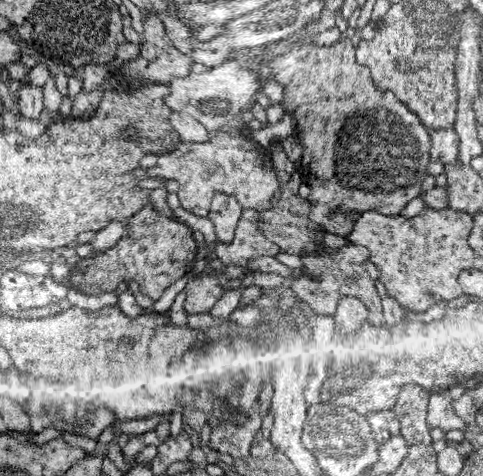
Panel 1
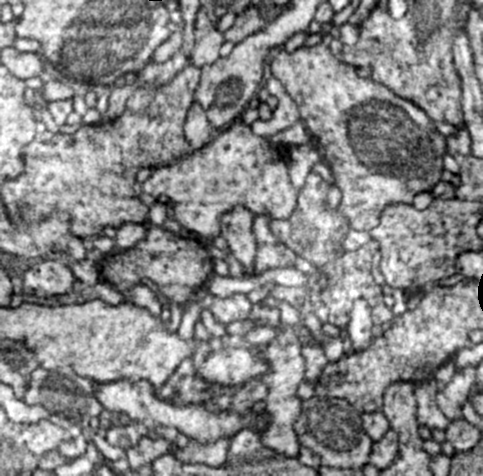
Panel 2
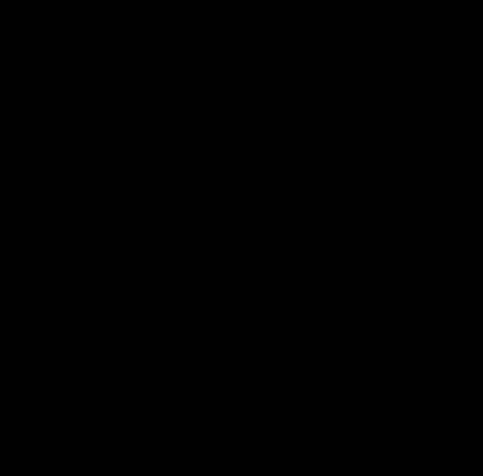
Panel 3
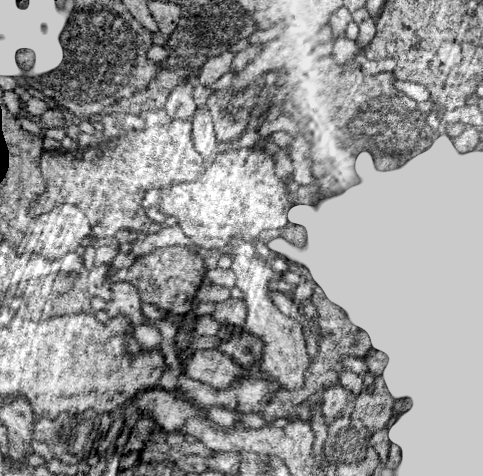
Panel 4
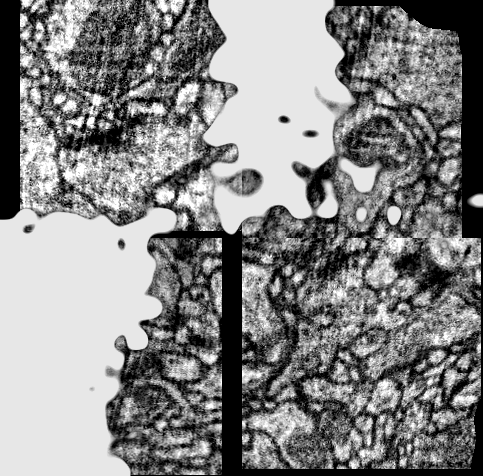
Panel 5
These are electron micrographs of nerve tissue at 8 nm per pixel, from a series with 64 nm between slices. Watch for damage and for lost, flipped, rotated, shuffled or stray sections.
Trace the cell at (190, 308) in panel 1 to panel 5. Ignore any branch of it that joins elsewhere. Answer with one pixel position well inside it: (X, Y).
(206, 329)

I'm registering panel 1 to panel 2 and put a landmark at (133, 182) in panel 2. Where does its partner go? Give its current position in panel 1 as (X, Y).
(130, 175)

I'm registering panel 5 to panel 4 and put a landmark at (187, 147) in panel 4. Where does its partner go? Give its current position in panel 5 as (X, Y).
(200, 125)

